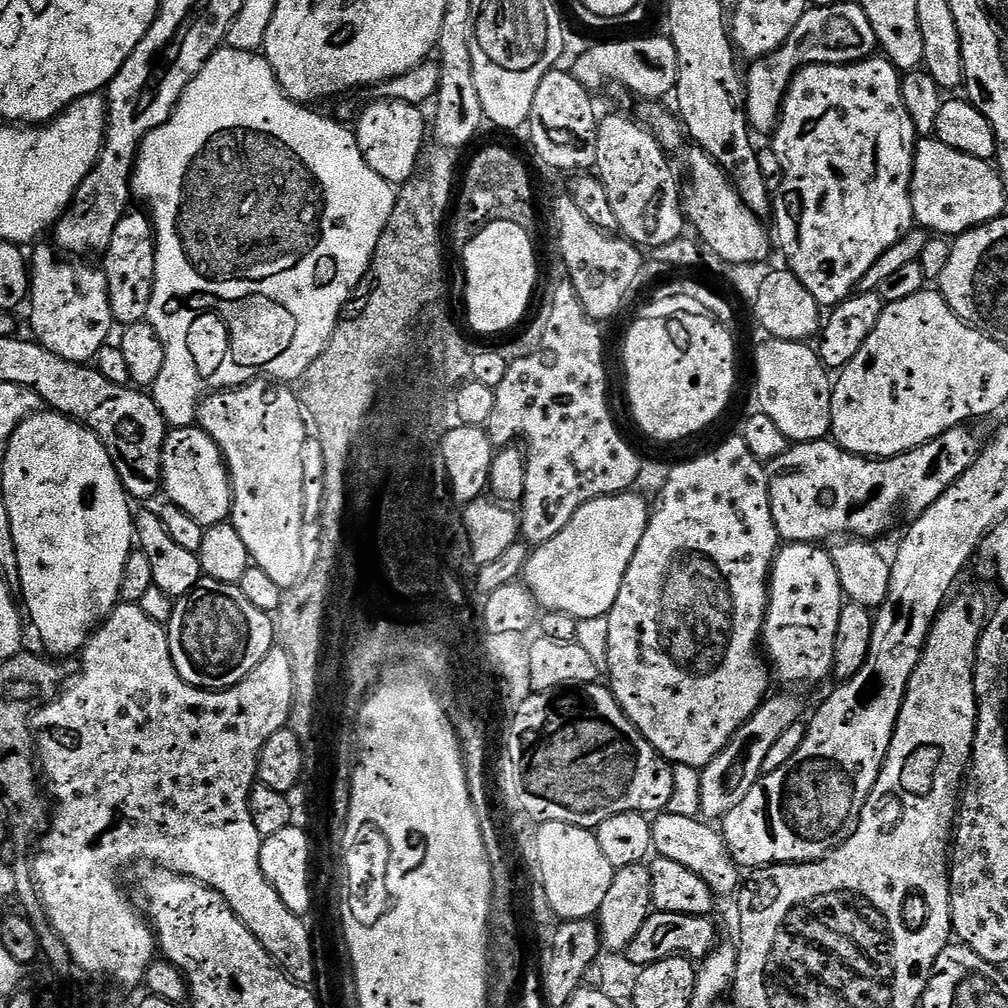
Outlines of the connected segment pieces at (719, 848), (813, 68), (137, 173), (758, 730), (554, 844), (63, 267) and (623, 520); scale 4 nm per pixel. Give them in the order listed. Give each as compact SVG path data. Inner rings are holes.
M665 810L651 821L651 827L652 848L659 859L678 862L678 866L694 870L694 874L698 874L698 878L702 878L702 882L706 882L717 897L731 897L741 887L741 869L732 861L732 855L724 845L723 835L717 829L715 832L711 823L700 818L681 818Z
M873 54L869 58L854 61L852 64L810 64L798 71L789 84L784 103L780 107L780 118L770 136L770 147L778 154L778 162L782 162L784 173L780 175L780 182L774 192L774 221L776 220L776 236L780 239L780 248L788 259L787 267L814 294L821 306L835 306L841 300L853 295L860 280L894 246L900 241L905 232L913 231L912 194L910 191L916 141L914 122L910 122L910 114L906 114L906 102L902 102L902 86L900 69L892 65L892 61L880 54Z
M221 46L186 86L168 121L149 132L140 142L130 188L152 207L150 219L156 241L156 266L150 281L146 323L156 331L164 348L162 374L158 374L156 381L150 385L150 395L164 415L165 424L172 428L193 427L198 402L214 392L236 388L257 378L273 382L299 381L310 362L314 362L314 358L328 345L328 339L341 319L344 303L369 271L380 235L394 210L397 189L366 166L366 158L362 158L362 152L356 146L355 133L349 125L347 128L314 109L291 100L280 89L280 83L263 55Z
M796 696L765 699L757 712L733 734L728 745L700 772L700 816L716 822L725 816L754 786L764 772L766 753L790 726L801 723L804 708ZM773 699L773 700L772 700ZM709 816L709 817L708 817Z
M546 820L537 823L538 880L545 884L550 910L556 918L566 920L590 920L599 913L616 869L612 868L598 846L595 831L579 828L566 822Z
M55 247L35 248L31 249L32 256L30 252L30 291L26 296L31 335L50 354L58 354L58 358L79 364L95 361L100 349L109 343L108 335L114 329L103 271L96 269L95 272L84 264L88 262L61 258Z
M636 490L619 492L616 496L599 496L586 502L574 514L574 518L570 518L570 522L566 522L566 526L562 526L554 538L550 538L550 542L535 545L529 551L522 569L524 587L537 605L549 612L570 614L577 621L607 616L618 598L618 590L638 550L638 542L642 542L642 534L646 534L649 515L649 501L644 501Z

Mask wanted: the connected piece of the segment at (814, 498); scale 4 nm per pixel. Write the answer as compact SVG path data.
M968 426L951 428L938 438L904 452L901 456L869 458L846 452L831 439L815 440L809 444L792 444L778 458L767 461L768 493L774 526L781 541L790 544L816 544L833 538L859 538L872 540L880 536L892 524L896 511L903 506L909 517L921 516L927 508L934 506L946 490L976 461L982 451L981 441L976 441Z

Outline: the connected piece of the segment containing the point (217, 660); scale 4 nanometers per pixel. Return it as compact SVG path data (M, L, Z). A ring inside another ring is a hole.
M207 578L201 579L196 587L173 603L172 616L166 627L170 658L180 677L195 688L232 688L242 682L242 678L246 678L246 674L250 674L254 666L258 666L258 662L262 662L262 658L266 658L266 654L274 646L273 617L258 610L258 606L253 606L237 585L223 584Z

